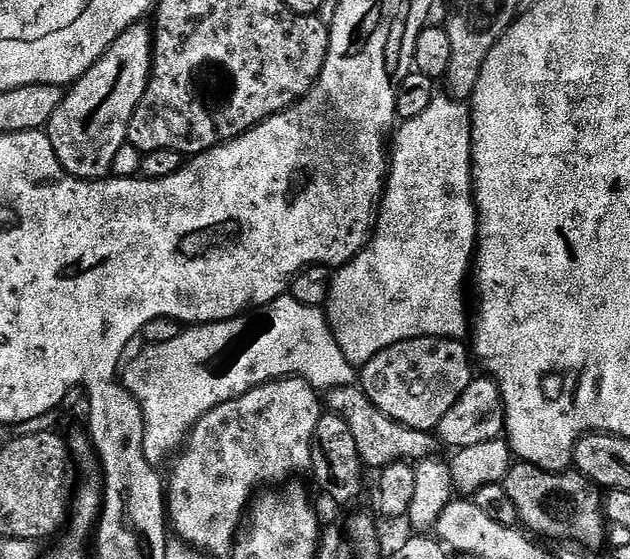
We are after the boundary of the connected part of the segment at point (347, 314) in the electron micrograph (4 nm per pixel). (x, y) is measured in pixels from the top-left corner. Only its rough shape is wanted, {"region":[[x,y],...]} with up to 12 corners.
{"region":[[470,107],[397,127],[370,241],[326,319],[361,368],[465,335]]}

